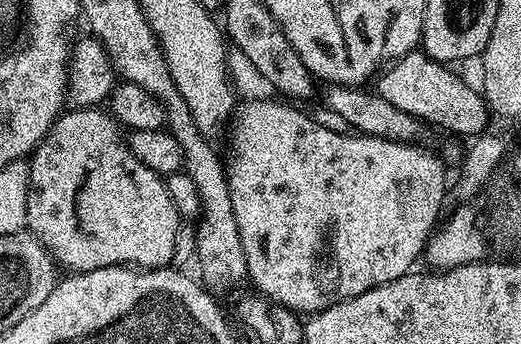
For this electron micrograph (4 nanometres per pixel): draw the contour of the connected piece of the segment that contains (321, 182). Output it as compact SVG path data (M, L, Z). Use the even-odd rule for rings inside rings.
M274 97L266 98L265 100L247 100L236 109L230 123L229 134L231 130L231 162L226 163L227 168L227 183L229 184L229 192L233 200L233 212L237 216L237 228L241 232L241 244L247 253L247 278L252 282L254 289L262 295L268 296L273 303L279 303L282 306L287 306L288 309L298 312L303 316L310 316L319 313L319 311L329 308L338 302L349 300L353 296L361 296L365 292L369 292L373 288L377 288L381 284L389 284L393 280L397 280L401 276L412 273L415 261L420 261L421 255L426 251L427 240L431 237L433 231L436 229L437 223L440 221L439 213L443 210L443 197L449 194L449 178L447 182L447 170L443 167L443 162L431 150L422 150L419 144L412 144L410 142L394 142L388 138L373 138L364 136L358 132L329 132L329 128L325 128L320 122L315 121L310 113L306 114L303 110L298 110L298 105L288 104L286 101L277 100Z

